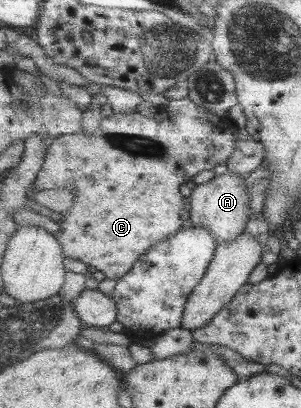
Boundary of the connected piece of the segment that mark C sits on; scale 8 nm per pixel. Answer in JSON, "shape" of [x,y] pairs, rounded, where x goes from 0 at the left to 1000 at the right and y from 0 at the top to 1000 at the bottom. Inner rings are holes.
{"shape":[[[628,235],[611,243],[518,243],[518,282],[508,289],[465,282],[455,272],[432,279],[402,279],[379,275],[362,287],[346,287],[336,306],[306,326],[266,324],[236,331],[206,331],[173,343],[150,400],[140,417],[130,422],[116,451],[110,453],[113,471],[146,463],[219,461],[249,478],[243,502],[219,517],[203,522],[209,542],[193,544],[203,556],[203,571],[183,581],[209,600],[209,615],[219,630],[269,637],[286,650],[312,652],[322,662],[339,667],[352,681],[372,686],[402,684],[422,667],[432,667],[449,652],[449,642],[495,613],[512,605],[528,588],[555,586],[578,578],[595,566],[605,566],[628,549],[605,539],[611,520],[611,480],[598,471],[598,456],[611,446],[638,444],[651,426],[664,426],[674,417],[704,417],[724,402],[757,397],[764,382],[777,377],[784,346],[797,333],[804,316],[791,314],[777,297],[754,284],[724,284],[678,265],[678,257],[651,255]]]}

